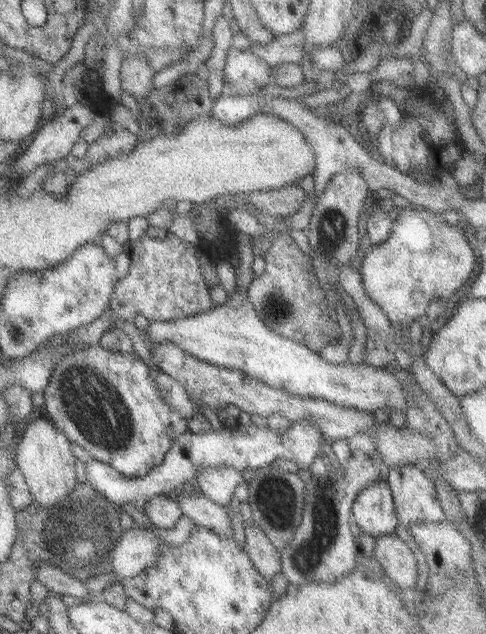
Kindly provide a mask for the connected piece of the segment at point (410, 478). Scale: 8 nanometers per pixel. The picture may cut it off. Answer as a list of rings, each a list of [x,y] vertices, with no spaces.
[[[415,464],[389,468],[384,479],[393,496],[398,525],[409,529],[417,523],[445,521],[433,481]]]

